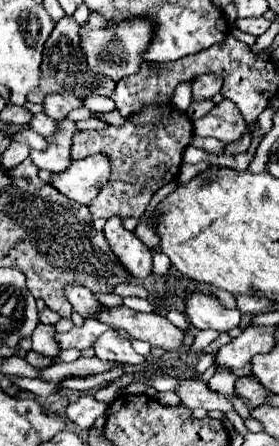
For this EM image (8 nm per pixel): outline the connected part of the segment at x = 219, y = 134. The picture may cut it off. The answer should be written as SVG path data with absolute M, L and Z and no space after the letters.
M222 99L214 109L194 121L194 135L198 137L216 137L224 143L234 143L246 133L246 123L236 103Z

